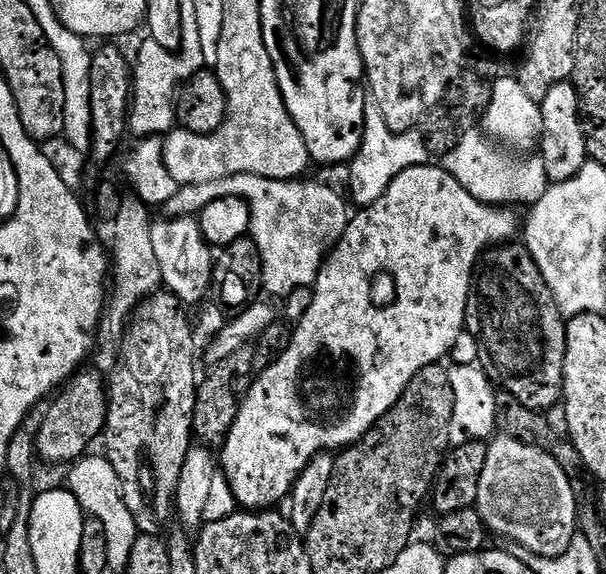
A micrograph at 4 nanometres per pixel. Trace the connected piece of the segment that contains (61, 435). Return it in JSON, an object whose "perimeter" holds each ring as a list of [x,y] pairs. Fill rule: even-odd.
{"perimeter":[[[95,368],[77,370],[63,386],[59,387],[58,393],[47,406],[48,411],[40,422],[40,430],[35,431],[35,453],[44,464],[72,464],[87,455],[90,450],[88,445],[95,438],[97,441],[104,433],[108,410],[105,375]]]}

